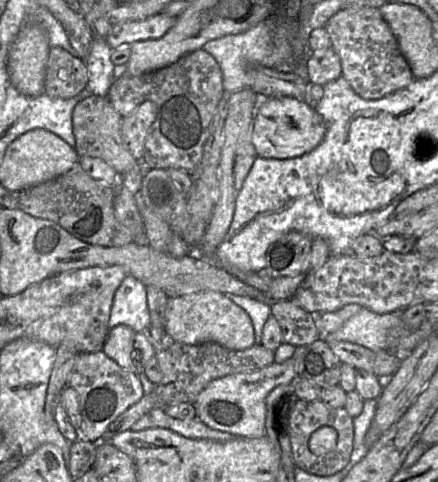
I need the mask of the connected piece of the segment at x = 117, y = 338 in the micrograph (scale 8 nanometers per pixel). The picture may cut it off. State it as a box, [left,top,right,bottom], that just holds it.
[102,324,142,374]

